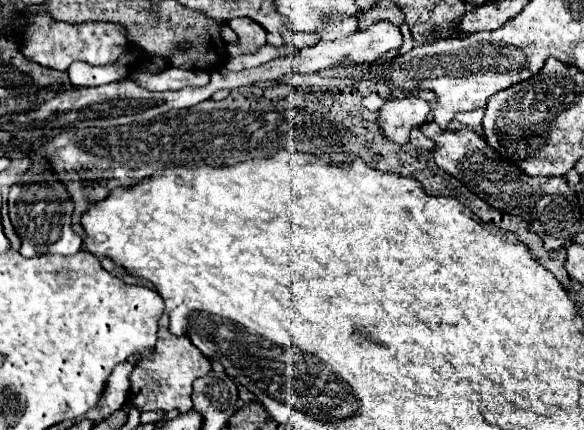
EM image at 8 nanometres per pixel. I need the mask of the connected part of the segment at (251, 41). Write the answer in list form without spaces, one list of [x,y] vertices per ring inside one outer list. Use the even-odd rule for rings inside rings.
[[[232,18],[228,20],[228,26],[238,34],[240,44],[228,46],[230,56],[240,56],[240,54],[254,54],[260,44],[266,42],[266,32],[260,28],[254,20],[248,18]]]

